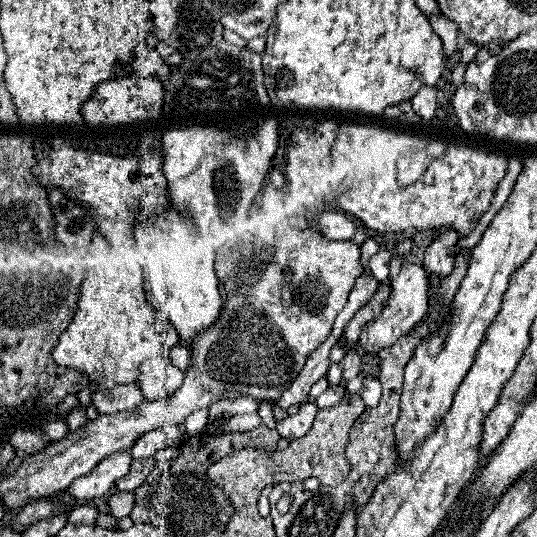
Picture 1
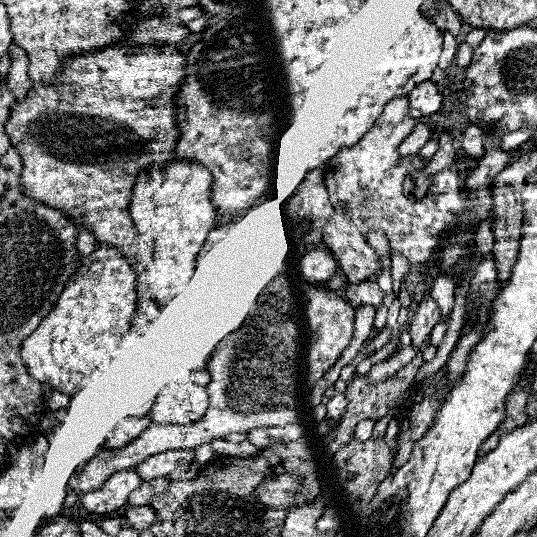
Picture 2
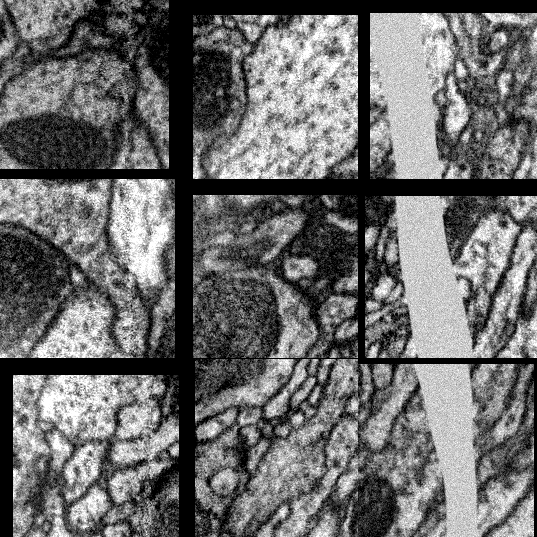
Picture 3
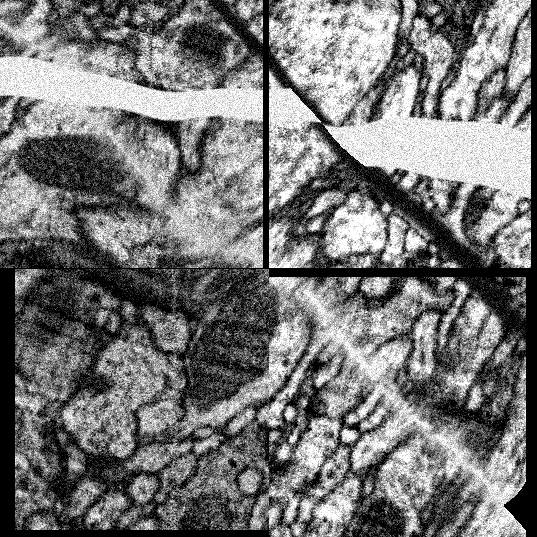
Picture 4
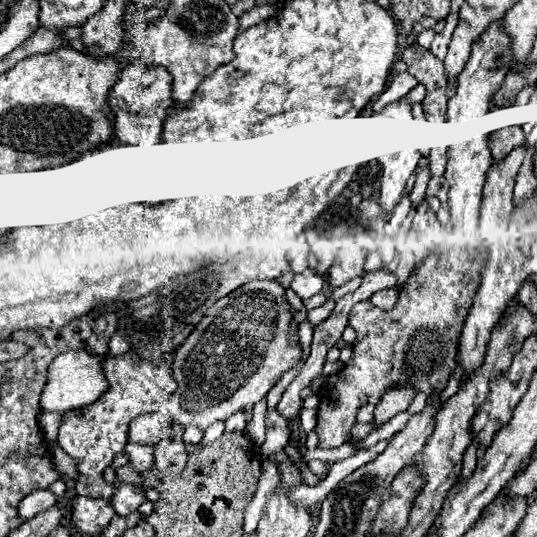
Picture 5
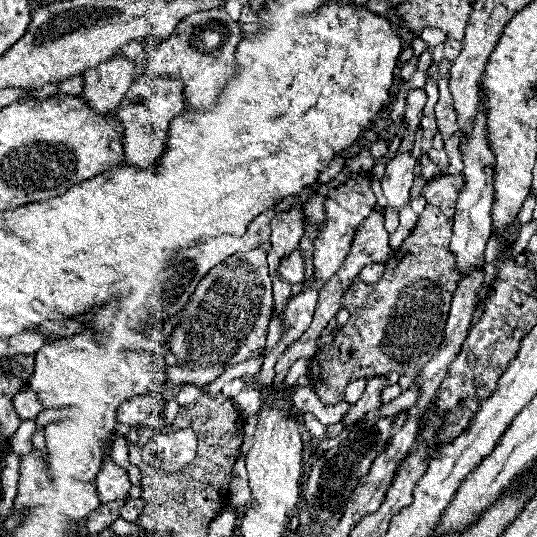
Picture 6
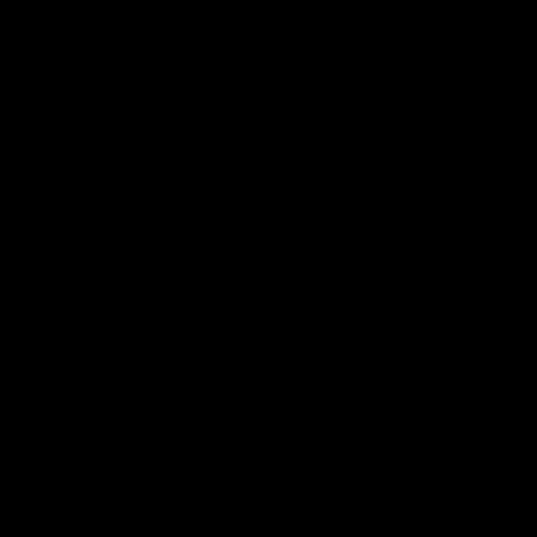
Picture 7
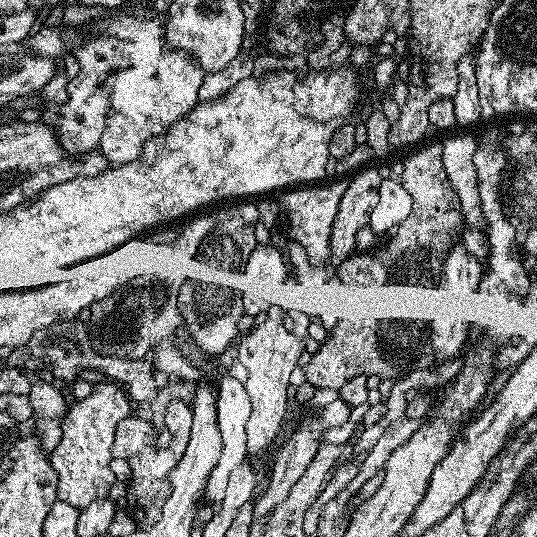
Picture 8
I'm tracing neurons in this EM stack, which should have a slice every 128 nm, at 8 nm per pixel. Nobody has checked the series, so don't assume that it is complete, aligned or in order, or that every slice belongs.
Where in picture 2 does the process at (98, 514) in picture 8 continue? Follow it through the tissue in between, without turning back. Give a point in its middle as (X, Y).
(160, 465)

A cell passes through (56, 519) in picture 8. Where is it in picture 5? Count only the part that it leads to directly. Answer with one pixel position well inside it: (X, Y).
(91, 515)

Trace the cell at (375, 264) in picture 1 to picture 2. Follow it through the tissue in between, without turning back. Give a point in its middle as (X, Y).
(371, 294)

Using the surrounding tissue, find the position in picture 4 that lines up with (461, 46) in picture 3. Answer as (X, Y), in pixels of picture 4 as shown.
(424, 7)

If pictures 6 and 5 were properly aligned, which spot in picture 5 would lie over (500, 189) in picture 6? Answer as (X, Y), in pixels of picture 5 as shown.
(487, 210)

